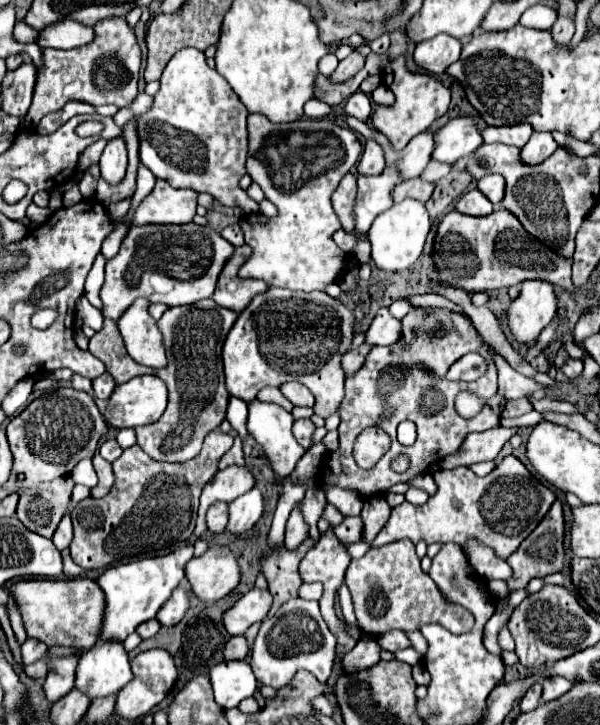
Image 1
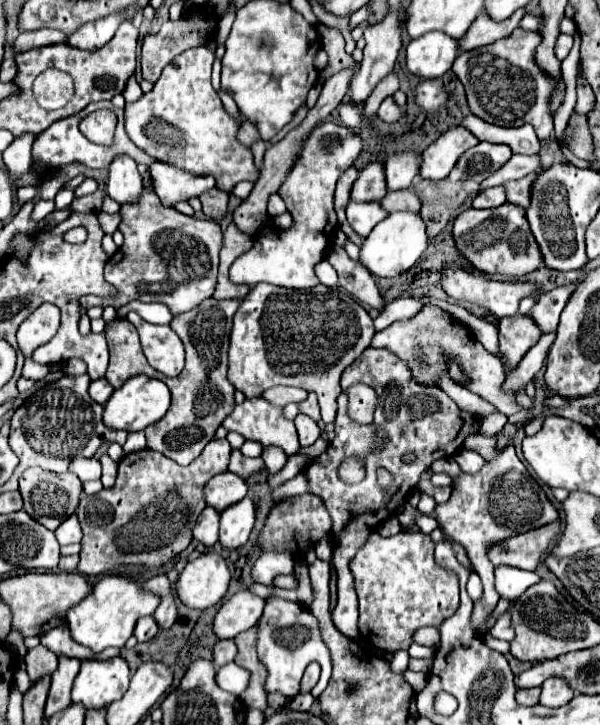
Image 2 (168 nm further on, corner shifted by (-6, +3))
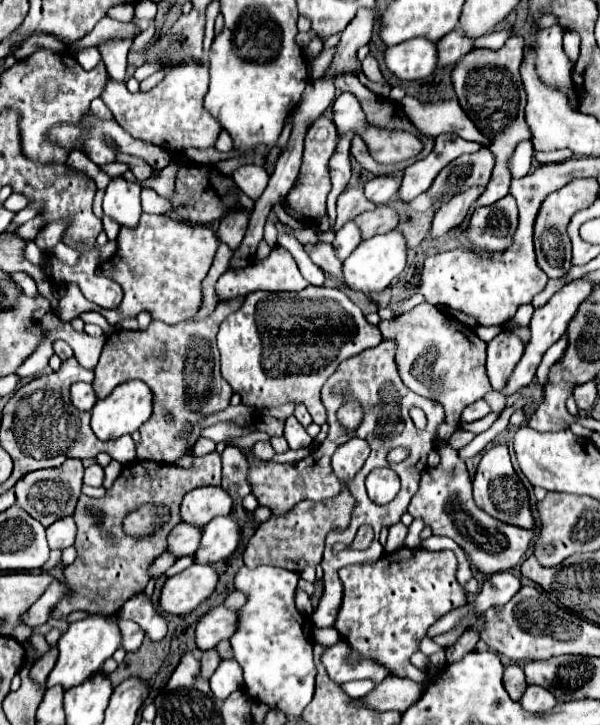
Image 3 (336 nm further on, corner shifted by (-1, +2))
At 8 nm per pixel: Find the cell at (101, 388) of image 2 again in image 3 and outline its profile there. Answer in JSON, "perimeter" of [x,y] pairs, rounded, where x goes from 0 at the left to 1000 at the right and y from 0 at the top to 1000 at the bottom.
{"perimeter":[[[125,527],[118,532],[118,554],[132,566],[152,566],[162,554],[162,543],[152,527]]]}

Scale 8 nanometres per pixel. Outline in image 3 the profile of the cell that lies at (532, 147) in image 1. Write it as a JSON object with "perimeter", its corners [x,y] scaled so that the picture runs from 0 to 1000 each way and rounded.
{"perimeter":[[[785,257],[782,262],[755,270],[748,279],[742,279],[725,301],[722,301],[722,312],[718,312],[718,326],[738,326],[742,320],[748,320],[752,314],[765,312],[772,306],[772,301],[778,298],[778,290],[782,284],[805,268],[808,259],[798,259],[798,257]]]}

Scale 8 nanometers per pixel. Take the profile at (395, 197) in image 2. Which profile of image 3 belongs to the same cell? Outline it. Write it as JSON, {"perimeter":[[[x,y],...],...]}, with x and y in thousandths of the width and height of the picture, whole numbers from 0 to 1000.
{"perimeter":[[[632,281],[625,290],[598,295],[592,306],[598,306],[605,328],[618,328],[625,323],[642,323],[645,317],[655,317],[665,309],[665,295],[655,284]]]}

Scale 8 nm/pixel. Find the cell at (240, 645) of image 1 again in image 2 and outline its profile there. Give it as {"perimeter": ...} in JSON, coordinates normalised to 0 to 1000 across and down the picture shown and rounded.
{"perimeter":[[[373,881],[373,884],[363,884],[357,890],[357,917],[360,920],[370,920],[383,912],[390,912],[390,903],[393,903],[393,890],[387,881]]]}

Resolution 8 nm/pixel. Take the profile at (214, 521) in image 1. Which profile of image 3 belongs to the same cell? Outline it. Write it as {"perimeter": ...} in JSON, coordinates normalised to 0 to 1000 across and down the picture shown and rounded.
{"perimeter":[[[302,720],[282,737],[282,761],[288,761],[298,770],[312,767],[312,764],[325,764],[332,756],[332,748],[335,748],[335,737],[338,737],[338,731],[328,728],[325,723]]]}

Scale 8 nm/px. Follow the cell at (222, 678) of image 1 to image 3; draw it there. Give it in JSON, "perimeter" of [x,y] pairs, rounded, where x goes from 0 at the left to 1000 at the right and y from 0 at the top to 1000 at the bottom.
{"perimeter":[[[372,910],[348,935],[352,952],[362,963],[378,963],[385,954],[405,949],[405,927],[392,910]]]}

